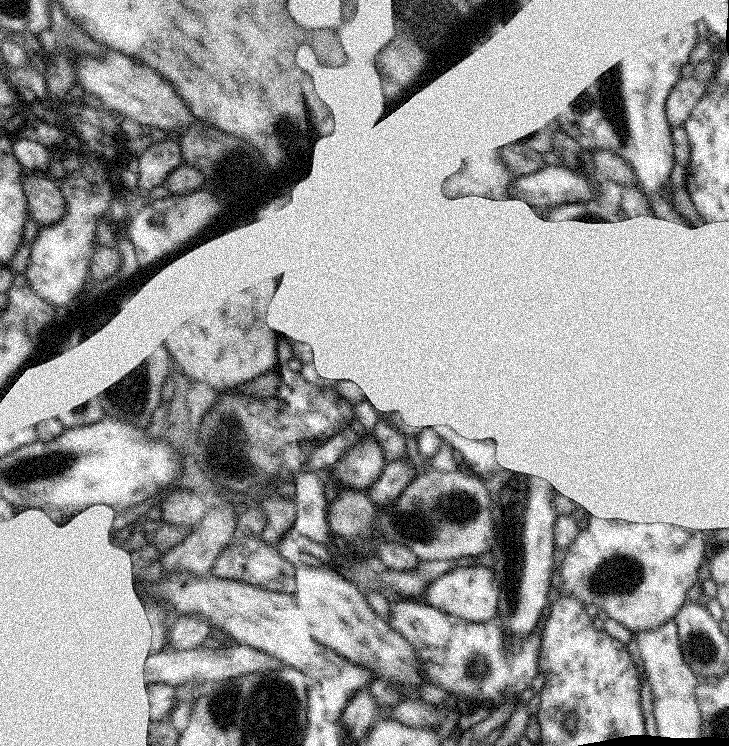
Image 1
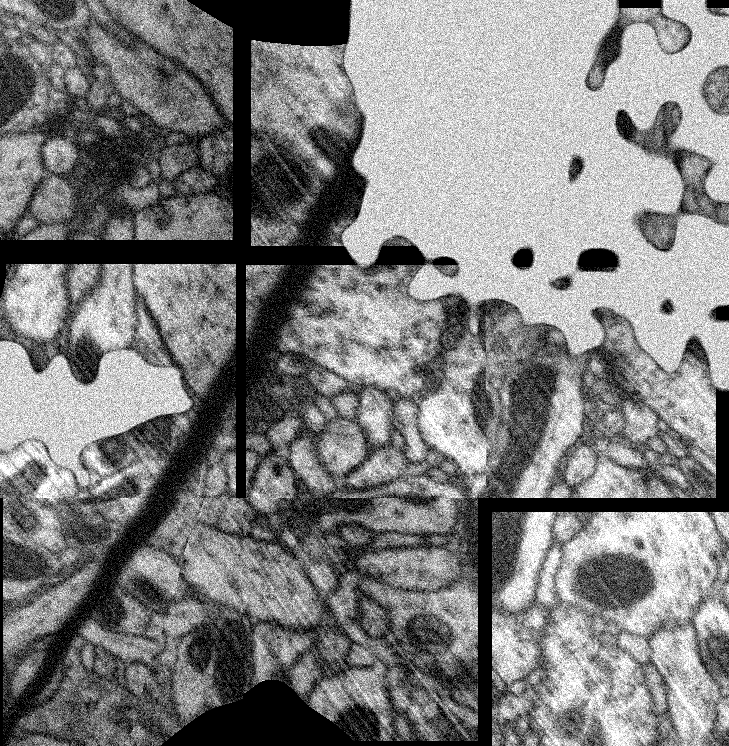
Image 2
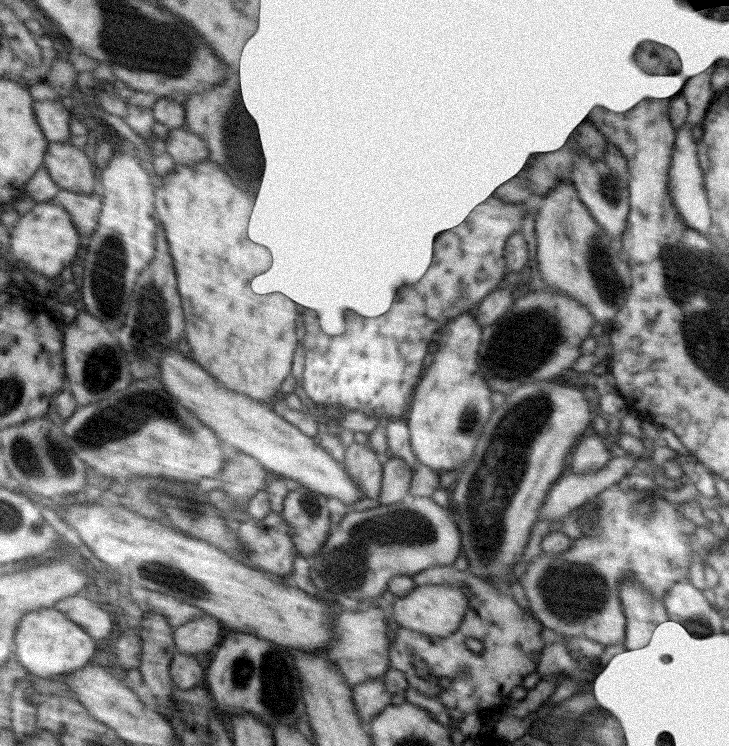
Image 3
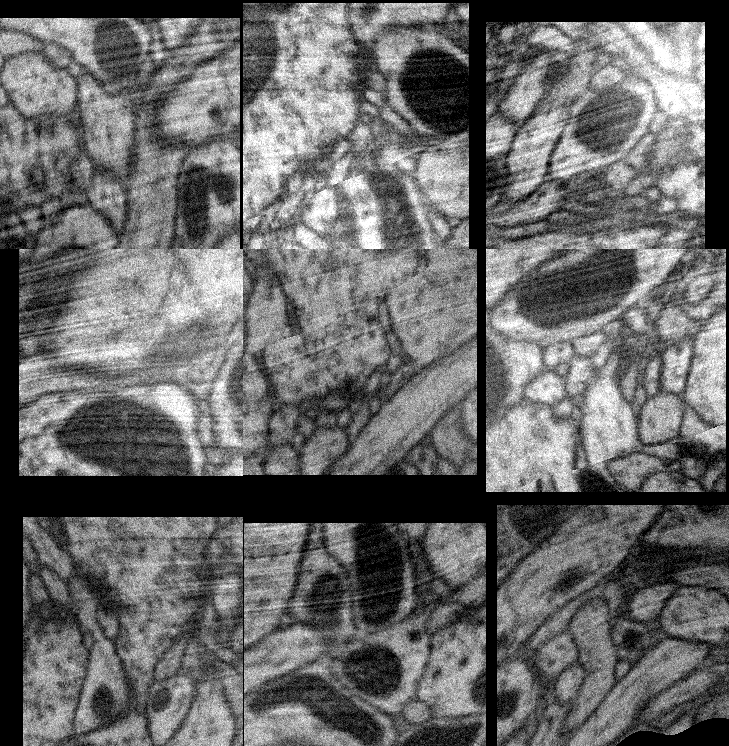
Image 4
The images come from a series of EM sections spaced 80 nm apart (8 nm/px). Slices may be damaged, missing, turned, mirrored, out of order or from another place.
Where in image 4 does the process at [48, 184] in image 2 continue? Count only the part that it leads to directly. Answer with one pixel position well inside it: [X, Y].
[660, 417]

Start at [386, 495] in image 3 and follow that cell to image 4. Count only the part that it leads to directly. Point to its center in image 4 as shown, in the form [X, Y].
[281, 467]

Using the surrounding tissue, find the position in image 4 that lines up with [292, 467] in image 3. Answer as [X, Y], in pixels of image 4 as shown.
[408, 437]

